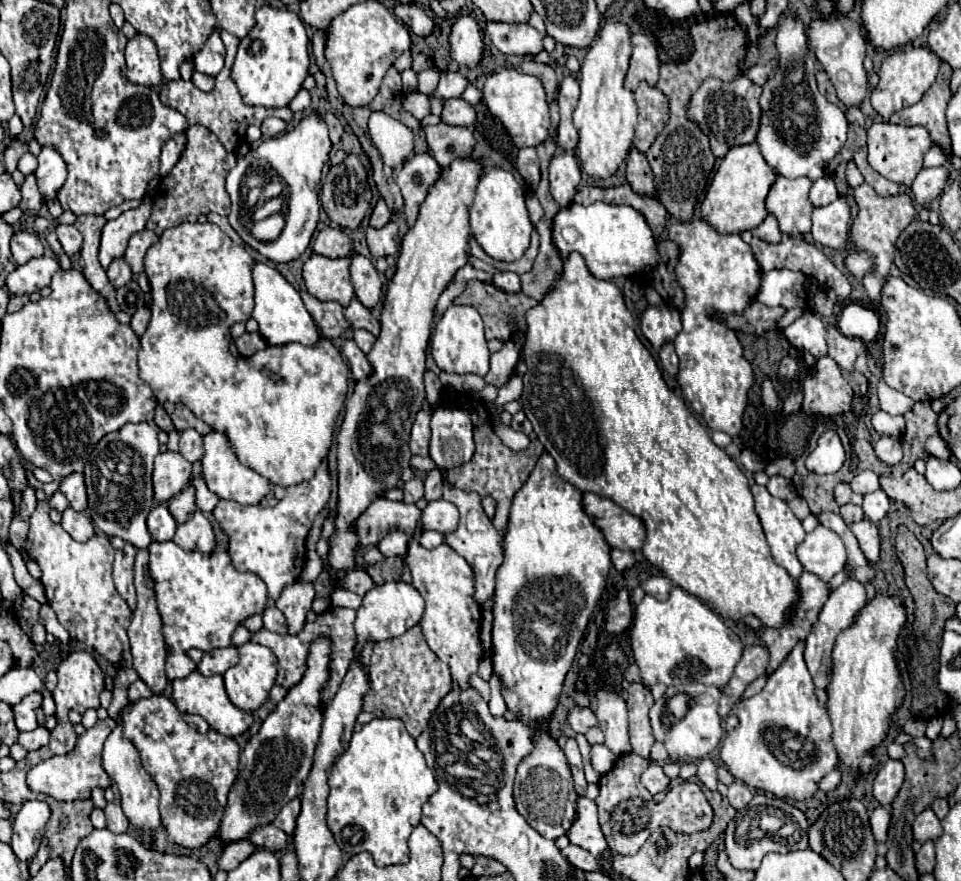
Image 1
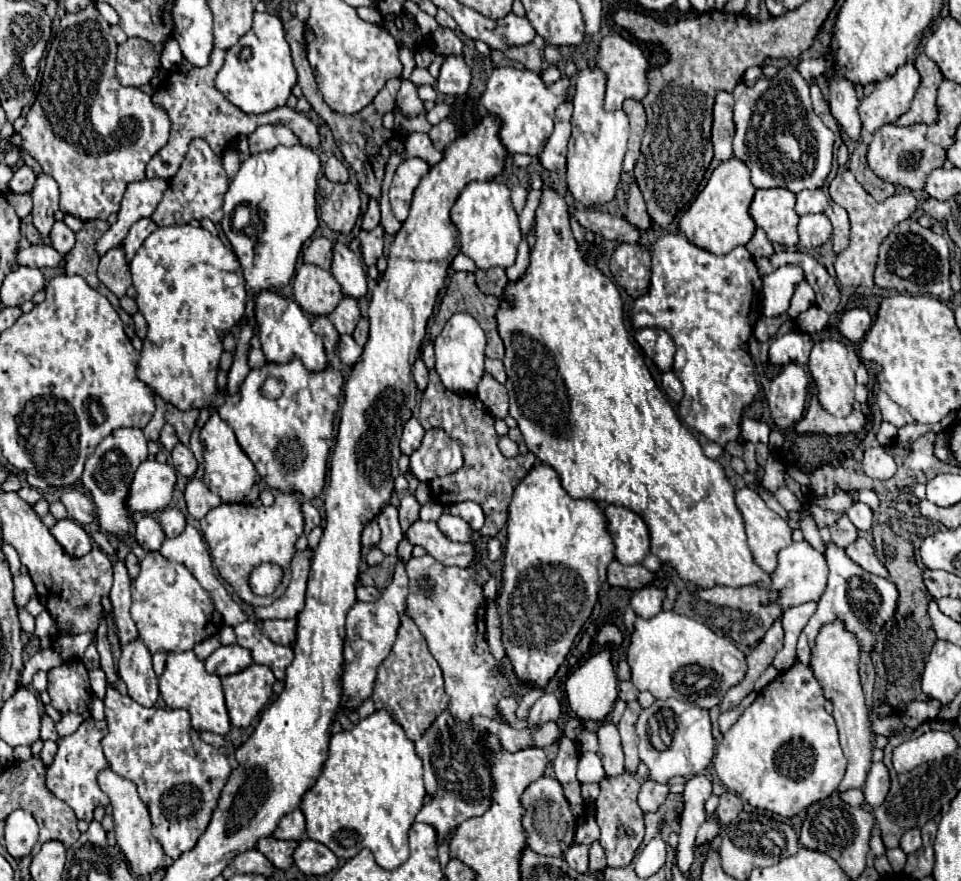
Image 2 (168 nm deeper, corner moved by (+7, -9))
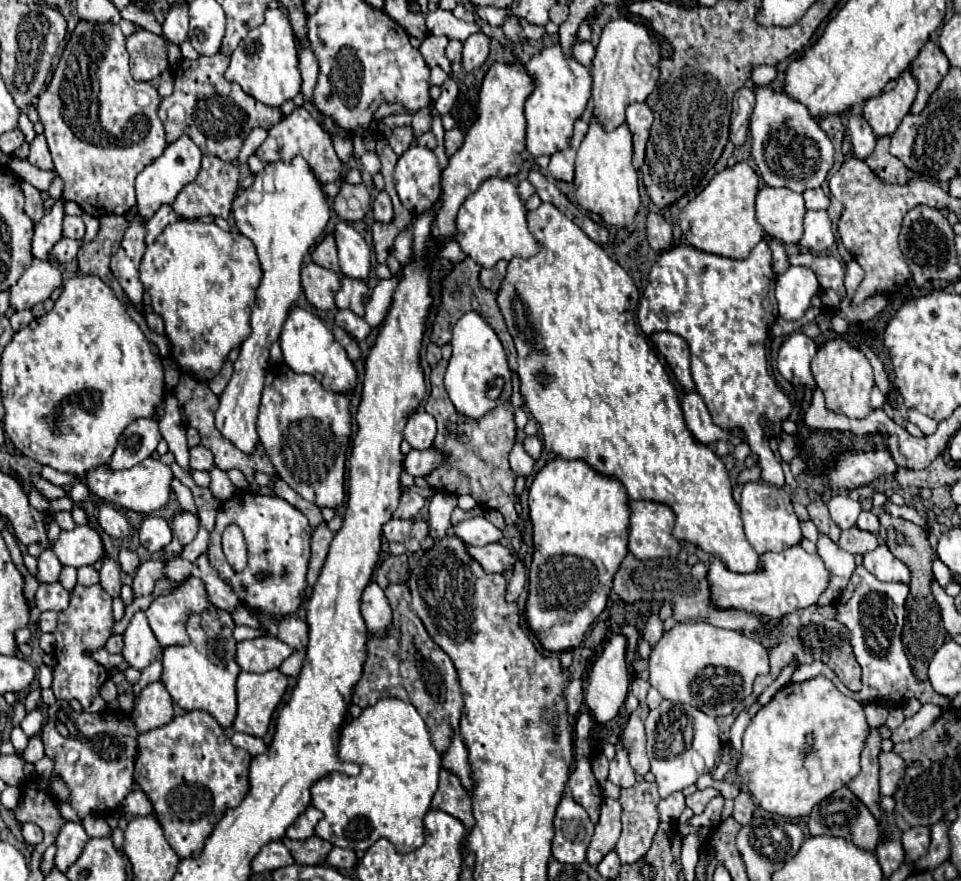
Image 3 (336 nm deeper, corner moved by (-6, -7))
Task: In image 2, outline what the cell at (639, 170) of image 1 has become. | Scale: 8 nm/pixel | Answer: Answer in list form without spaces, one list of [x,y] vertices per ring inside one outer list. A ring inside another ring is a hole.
[[[630,184],[630,198],[628,198],[628,214],[626,214],[626,220],[636,226],[638,230],[648,230],[652,220],[646,212],[646,202],[642,198],[642,192],[638,190],[638,184]]]

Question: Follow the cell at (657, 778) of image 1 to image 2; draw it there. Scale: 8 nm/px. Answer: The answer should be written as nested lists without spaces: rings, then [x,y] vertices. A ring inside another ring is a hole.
[[[644,780],[640,794],[638,794],[638,804],[644,812],[656,812],[668,796],[668,786],[666,784],[654,784],[654,780]]]

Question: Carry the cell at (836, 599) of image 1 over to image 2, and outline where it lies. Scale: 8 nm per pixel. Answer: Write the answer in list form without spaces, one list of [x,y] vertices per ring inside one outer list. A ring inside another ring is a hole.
[[[826,624],[816,638],[812,658],[812,672],[824,686],[824,696],[834,702],[834,718],[840,732],[840,744],[844,756],[848,760],[846,776],[838,786],[838,792],[846,792],[850,788],[862,788],[872,764],[872,732],[870,732],[870,714],[864,704],[864,692],[860,686],[858,664],[860,664],[860,648],[854,636],[842,628],[842,624]]]

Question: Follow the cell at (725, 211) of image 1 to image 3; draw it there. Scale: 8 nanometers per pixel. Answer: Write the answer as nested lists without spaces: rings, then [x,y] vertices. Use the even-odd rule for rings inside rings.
[[[737,162],[731,168],[719,172],[709,186],[691,200],[681,212],[681,230],[685,242],[697,250],[727,256],[747,258],[749,252],[763,240],[763,228],[755,218],[755,196],[759,190],[759,176],[747,162]]]

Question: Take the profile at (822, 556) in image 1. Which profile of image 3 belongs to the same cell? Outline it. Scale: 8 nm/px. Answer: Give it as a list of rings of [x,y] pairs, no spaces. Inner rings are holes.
[[[793,546],[783,552],[765,552],[761,556],[761,568],[761,572],[753,574],[735,574],[729,572],[717,558],[713,558],[707,576],[713,604],[719,608],[741,608],[767,618],[783,618],[787,612],[813,606],[823,590],[827,590],[831,578],[819,554],[807,554],[801,546]]]

